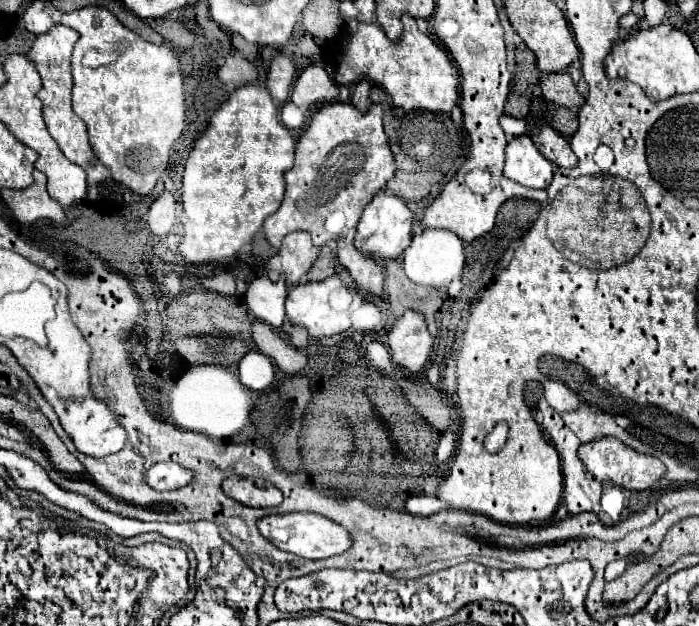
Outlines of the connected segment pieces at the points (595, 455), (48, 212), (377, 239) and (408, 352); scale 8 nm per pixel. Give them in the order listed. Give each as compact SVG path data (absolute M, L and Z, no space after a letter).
M610 436L594 440L592 444L582 444L580 446L580 460L584 462L588 472L598 482L612 482L616 486L622 486L626 490L636 490L636 492L652 488L666 474L666 466L658 458L648 456L648 454L640 454Z
M34 170L34 184L24 190L2 190L2 198L8 208L14 212L16 220L30 224L36 220L64 220L64 212L56 200L46 192L46 176L40 170Z
M380 190L372 202L368 204L368 208L364 208L362 218L358 222L356 228L356 236L354 236L354 246L358 252L370 256L370 258L380 258L384 262L388 260L396 260L408 246L412 240L412 212L406 206L404 200Z
M414 310L404 312L388 334L388 346L394 364L408 368L414 374L420 372L432 352L432 336L424 318Z

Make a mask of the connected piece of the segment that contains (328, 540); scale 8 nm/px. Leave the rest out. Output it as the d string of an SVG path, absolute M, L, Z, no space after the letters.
M310 512L264 516L258 520L258 530L276 548L290 552L290 554L296 554L296 556L302 556L302 558L308 558L308 560L330 558L330 556L342 554L350 548L350 534L344 528L340 528L336 522L328 520L326 516L310 514Z

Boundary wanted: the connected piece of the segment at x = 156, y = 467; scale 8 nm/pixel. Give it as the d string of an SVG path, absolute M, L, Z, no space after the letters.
M158 462L146 470L144 480L150 488L158 492L166 492L166 490L178 490L184 484L190 484L192 472L188 472L186 468L180 468L176 462Z

